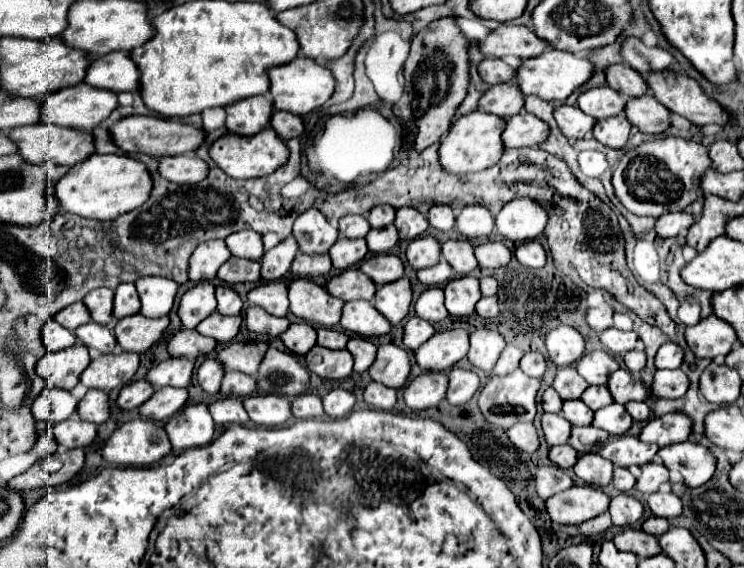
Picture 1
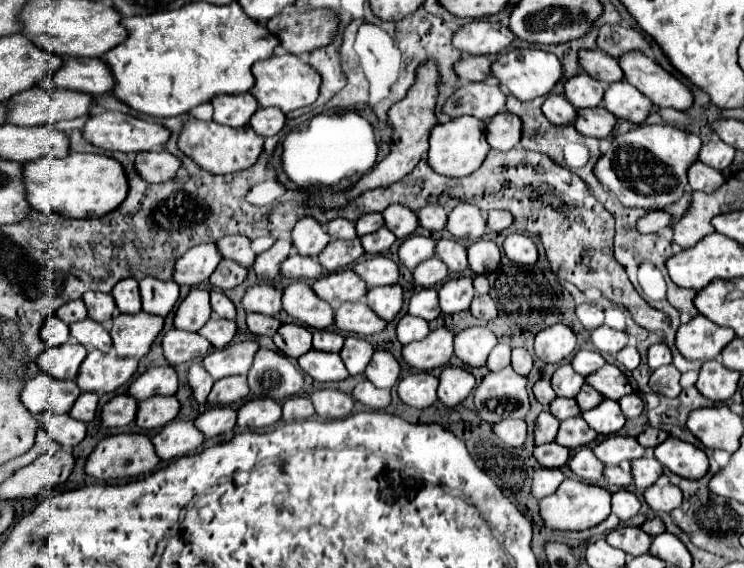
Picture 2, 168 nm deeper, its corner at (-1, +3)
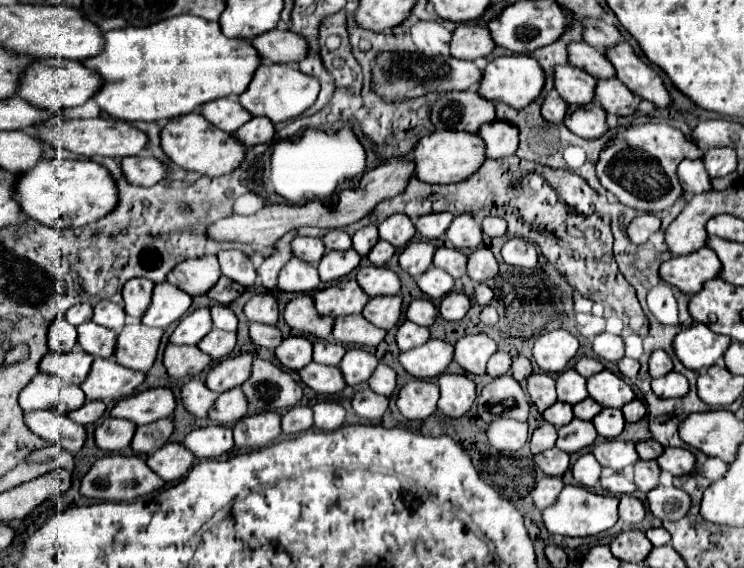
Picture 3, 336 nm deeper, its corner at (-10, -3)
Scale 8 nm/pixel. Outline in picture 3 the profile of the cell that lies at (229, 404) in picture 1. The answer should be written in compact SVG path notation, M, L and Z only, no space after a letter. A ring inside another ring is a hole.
M206 426L192 430L184 446L192 450L198 458L218 458L220 454L232 450L234 440L232 440L232 428L228 426Z

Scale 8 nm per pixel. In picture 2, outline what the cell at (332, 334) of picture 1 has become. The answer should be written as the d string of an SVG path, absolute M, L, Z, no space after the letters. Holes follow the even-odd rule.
M315 330L313 332L313 348L321 352L339 352L345 338L333 330Z

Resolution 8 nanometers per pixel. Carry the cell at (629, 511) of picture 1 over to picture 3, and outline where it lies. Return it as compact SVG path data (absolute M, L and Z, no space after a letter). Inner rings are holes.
M622 496L618 512L626 524L638 524L644 520L644 514L646 514L644 504L634 496Z

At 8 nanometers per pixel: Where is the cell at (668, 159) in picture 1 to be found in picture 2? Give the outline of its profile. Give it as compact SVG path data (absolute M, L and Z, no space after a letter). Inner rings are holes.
M637 126L625 134L617 134L603 158L597 160L593 172L597 180L613 192L623 206L661 210L677 202L687 186L687 168L697 160L701 138L677 126Z

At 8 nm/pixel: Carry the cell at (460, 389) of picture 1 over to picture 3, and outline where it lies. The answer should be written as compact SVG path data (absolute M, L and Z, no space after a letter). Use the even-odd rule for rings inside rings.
M442 374L438 378L440 402L438 410L450 418L460 418L470 410L476 398L476 384L468 376Z

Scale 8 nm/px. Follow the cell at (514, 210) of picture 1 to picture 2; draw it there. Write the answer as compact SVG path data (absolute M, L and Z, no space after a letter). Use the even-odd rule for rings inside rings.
M491 210L489 216L487 216L487 228L489 230L501 232L511 224L513 224L513 216L509 212L505 212L505 210Z

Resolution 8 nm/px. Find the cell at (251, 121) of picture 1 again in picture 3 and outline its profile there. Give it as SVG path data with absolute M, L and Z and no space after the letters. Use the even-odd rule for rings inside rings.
M220 98L202 106L204 118L208 118L216 128L234 134L240 126L252 120L252 114L238 104L238 98Z

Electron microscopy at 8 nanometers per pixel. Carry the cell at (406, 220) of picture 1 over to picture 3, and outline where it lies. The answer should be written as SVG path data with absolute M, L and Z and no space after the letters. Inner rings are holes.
M396 214L396 216L390 216L388 220L384 220L380 226L380 238L394 244L396 248L402 248L406 246L414 234L416 234L416 226L412 224L412 220L404 214Z

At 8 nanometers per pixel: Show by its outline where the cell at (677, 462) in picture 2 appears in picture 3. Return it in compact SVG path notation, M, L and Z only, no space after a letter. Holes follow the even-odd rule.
M666 448L658 458L658 464L674 476L688 476L696 470L696 456L686 448Z

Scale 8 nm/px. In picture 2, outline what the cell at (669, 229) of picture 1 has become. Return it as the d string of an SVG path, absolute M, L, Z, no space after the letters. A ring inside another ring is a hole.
M651 210L643 218L637 220L637 230L641 234L651 234L651 232L659 232L669 222L671 222L671 216L667 212L663 212L663 210Z

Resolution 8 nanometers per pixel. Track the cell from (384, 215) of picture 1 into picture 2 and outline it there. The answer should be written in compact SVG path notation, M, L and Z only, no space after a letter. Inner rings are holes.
M363 214L357 222L355 222L355 230L357 230L357 236L365 236L365 234L371 234L375 230L379 230L383 226L383 216L381 214Z

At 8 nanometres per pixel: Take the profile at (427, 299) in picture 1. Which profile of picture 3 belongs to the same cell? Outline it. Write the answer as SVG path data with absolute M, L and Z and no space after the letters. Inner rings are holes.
M412 300L412 304L408 306L408 312L406 312L406 318L420 324L420 326L432 326L436 322L436 316L438 316L438 310L436 306L432 304L432 300Z

